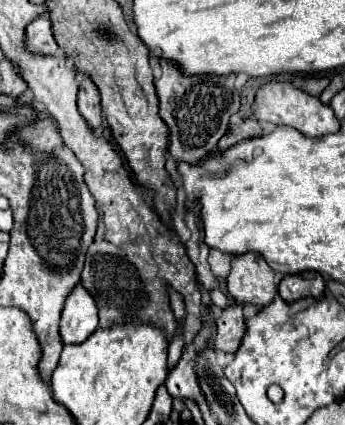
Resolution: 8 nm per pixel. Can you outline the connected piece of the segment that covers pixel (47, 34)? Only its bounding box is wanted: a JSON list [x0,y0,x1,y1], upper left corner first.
[27,17,59,53]

